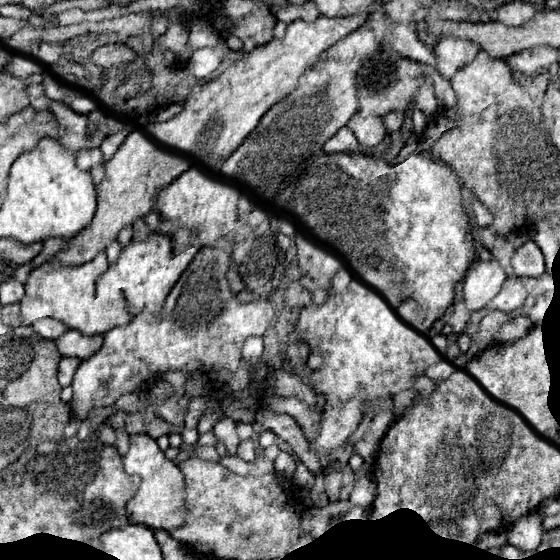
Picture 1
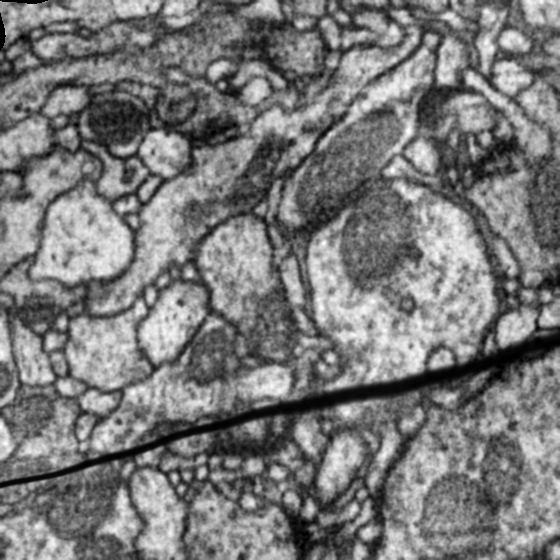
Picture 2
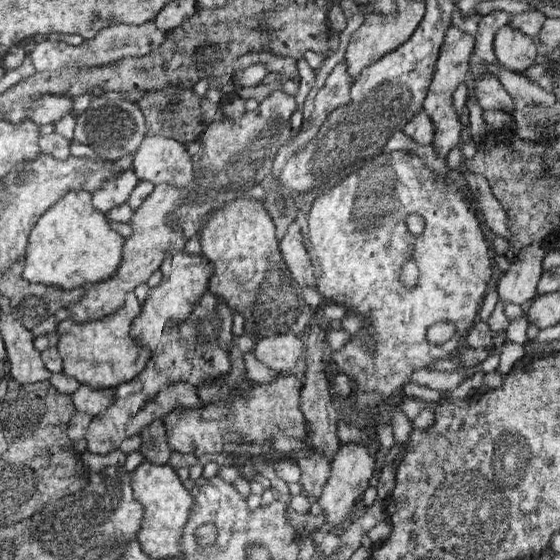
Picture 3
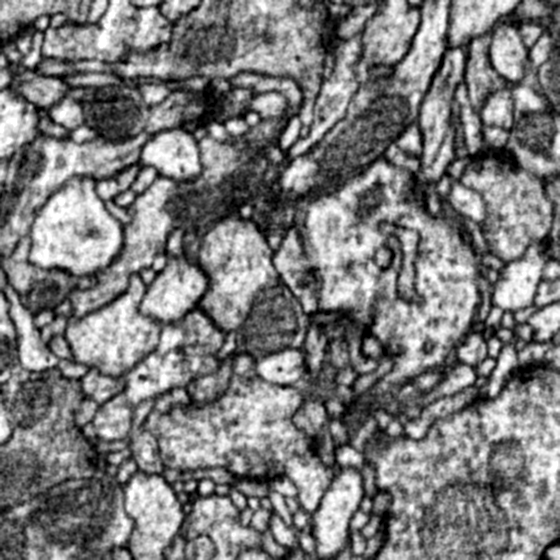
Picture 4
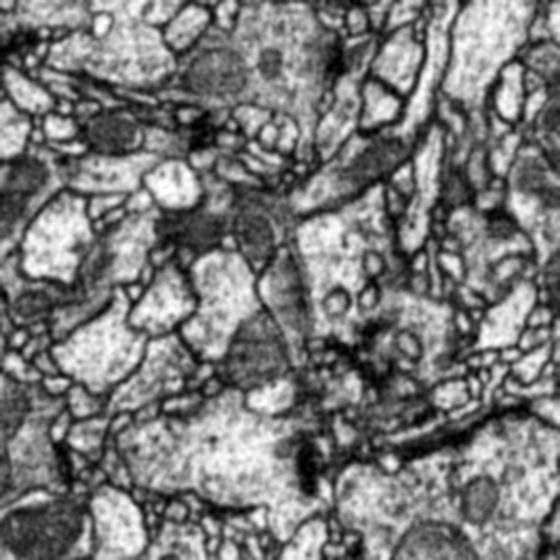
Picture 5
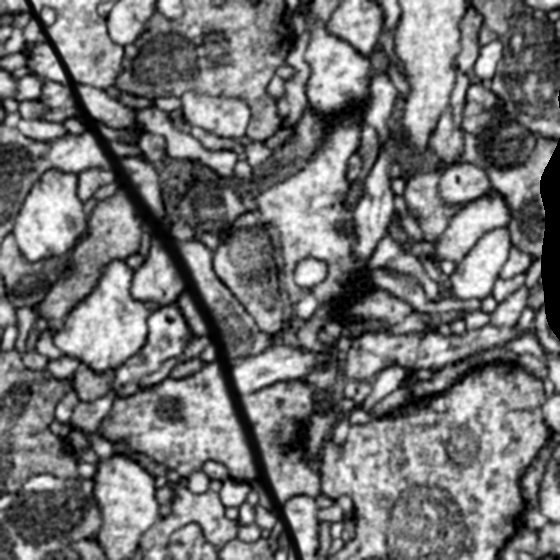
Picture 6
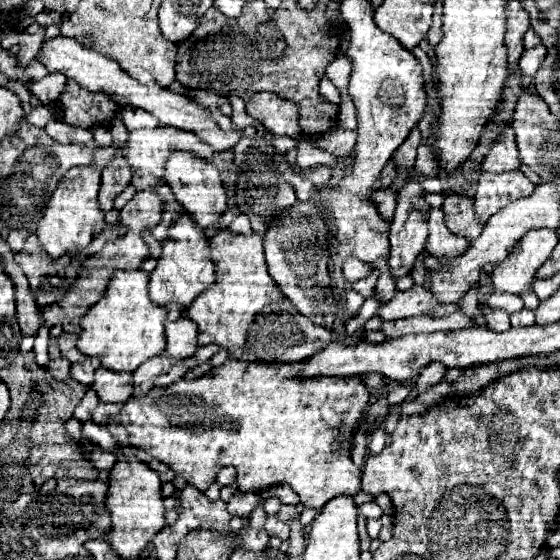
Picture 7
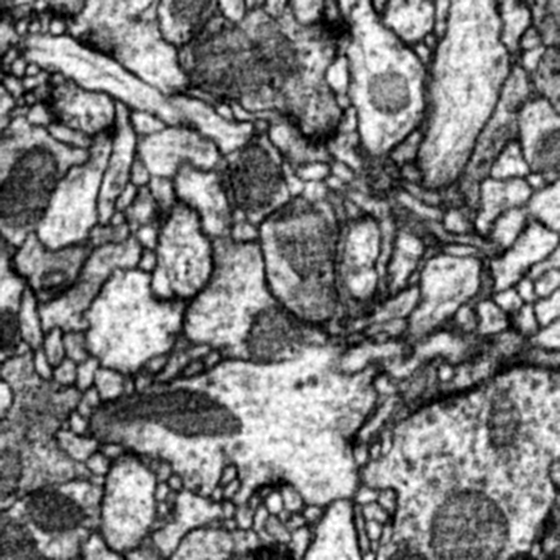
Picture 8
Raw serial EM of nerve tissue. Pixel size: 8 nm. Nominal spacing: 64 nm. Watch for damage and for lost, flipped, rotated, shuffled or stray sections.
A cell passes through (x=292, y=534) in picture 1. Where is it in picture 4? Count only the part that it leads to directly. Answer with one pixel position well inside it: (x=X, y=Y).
(x=214, y=515)

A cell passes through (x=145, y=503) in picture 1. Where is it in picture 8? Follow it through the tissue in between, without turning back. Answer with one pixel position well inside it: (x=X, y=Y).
(x=129, y=508)

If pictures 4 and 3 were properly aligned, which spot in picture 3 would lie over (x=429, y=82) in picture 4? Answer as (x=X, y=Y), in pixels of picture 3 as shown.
(x=434, y=69)

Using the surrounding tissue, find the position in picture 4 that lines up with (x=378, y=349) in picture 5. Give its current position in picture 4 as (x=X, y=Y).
(x=395, y=312)

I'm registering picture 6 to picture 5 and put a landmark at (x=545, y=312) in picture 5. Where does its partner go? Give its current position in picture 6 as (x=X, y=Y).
(x=518, y=262)

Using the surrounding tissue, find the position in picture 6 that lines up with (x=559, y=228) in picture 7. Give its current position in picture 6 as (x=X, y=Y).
(x=517, y=226)

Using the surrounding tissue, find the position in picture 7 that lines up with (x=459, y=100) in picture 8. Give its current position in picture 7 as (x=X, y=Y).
(x=459, y=100)

